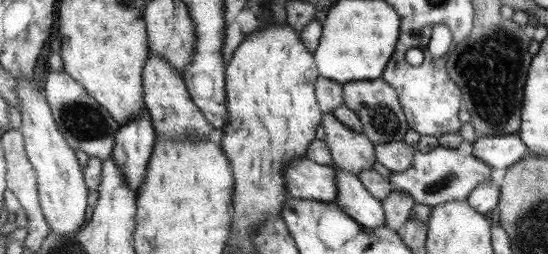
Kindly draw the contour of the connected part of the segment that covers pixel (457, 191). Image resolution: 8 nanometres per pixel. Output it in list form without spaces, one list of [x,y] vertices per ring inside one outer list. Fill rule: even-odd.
[[[437,145],[424,153],[416,149],[410,167],[402,172],[390,173],[388,181],[391,191],[399,190],[401,193],[408,194],[415,204],[426,205],[432,209],[448,201],[466,200],[468,194],[480,184],[486,184],[492,179],[491,169],[490,165],[472,154],[463,155],[456,148],[448,149]]]

